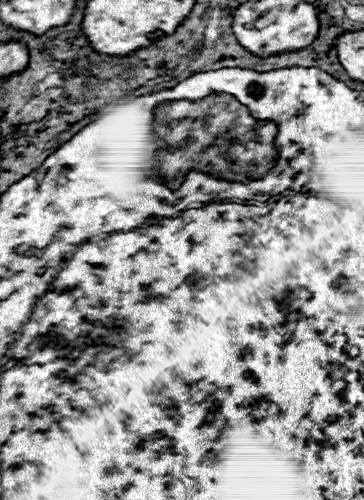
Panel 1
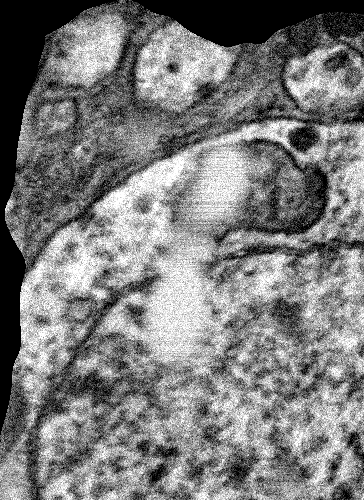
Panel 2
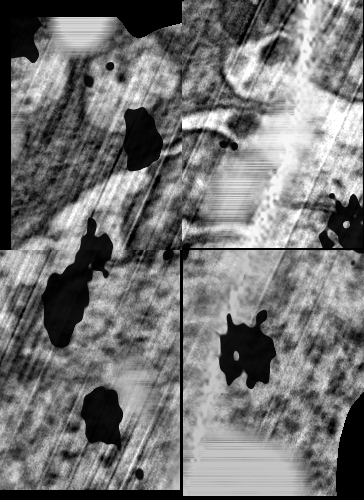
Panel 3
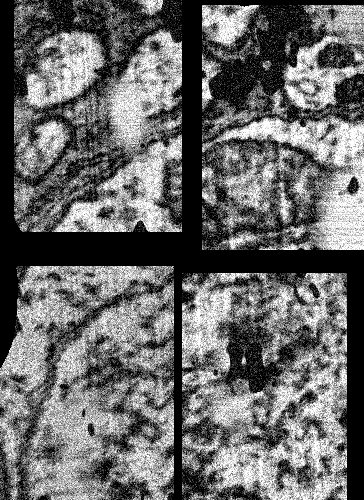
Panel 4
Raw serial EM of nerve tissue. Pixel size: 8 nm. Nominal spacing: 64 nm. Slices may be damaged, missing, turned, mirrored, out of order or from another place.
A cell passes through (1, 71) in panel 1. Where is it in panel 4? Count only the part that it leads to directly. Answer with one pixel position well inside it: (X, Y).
(50, 137)

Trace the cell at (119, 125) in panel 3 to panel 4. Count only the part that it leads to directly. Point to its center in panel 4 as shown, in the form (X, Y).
(169, 65)

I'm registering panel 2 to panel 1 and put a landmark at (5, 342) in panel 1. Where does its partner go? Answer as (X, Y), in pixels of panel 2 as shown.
(45, 386)

